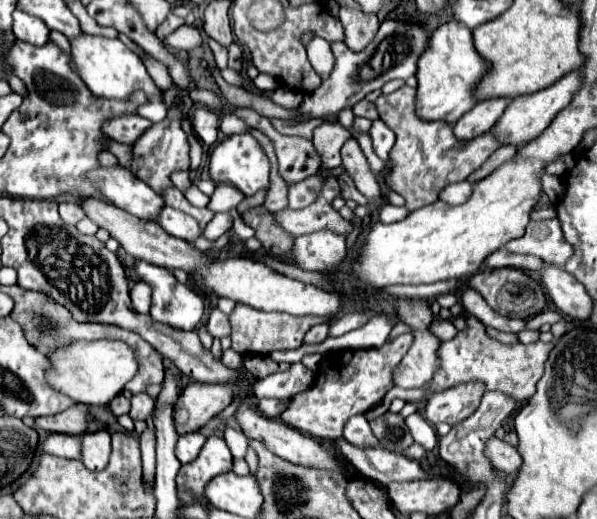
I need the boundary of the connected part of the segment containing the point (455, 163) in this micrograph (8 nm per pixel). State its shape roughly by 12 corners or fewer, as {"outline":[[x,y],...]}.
{"outline":[[415,89],[379,95],[395,133],[385,183],[419,209],[501,147],[415,115]]}

